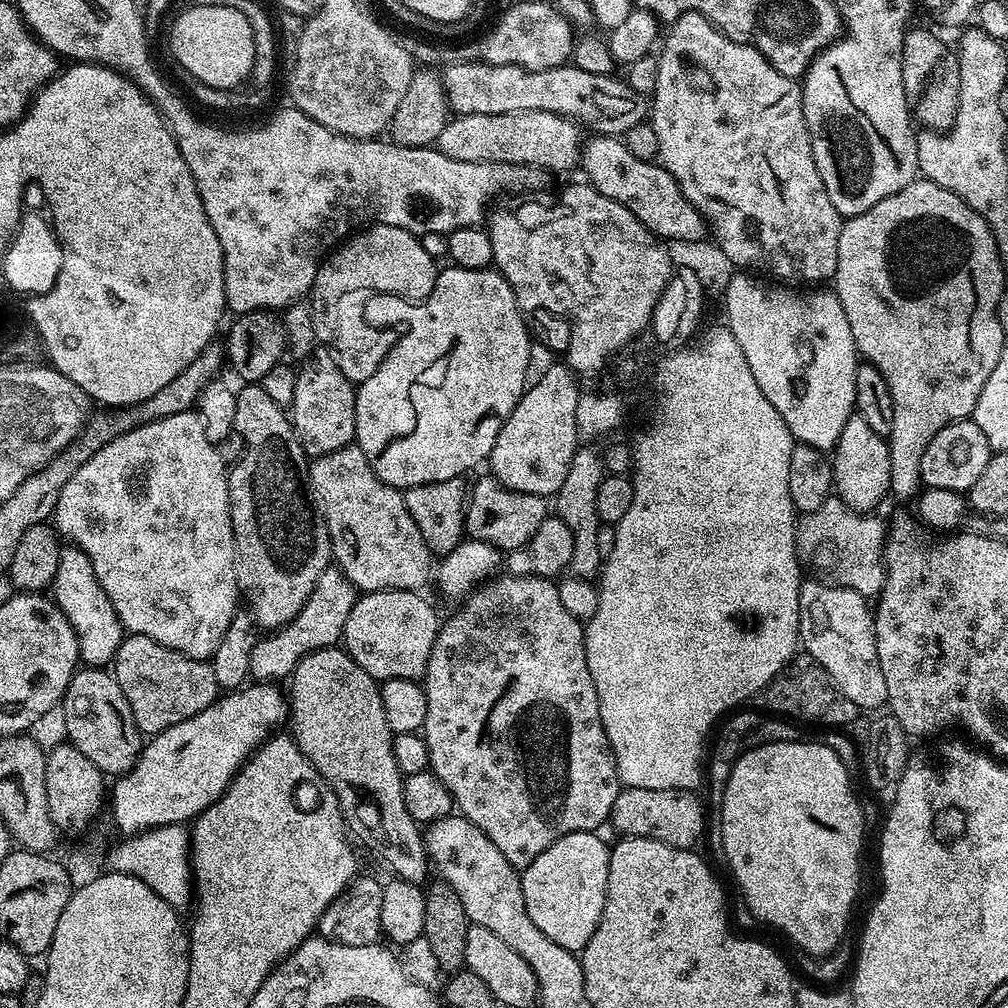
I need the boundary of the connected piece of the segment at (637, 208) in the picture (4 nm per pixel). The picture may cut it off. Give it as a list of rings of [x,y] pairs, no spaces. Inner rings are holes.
[[[614,136],[591,137],[593,140],[583,145],[579,167],[584,168],[587,183],[597,188],[606,198],[614,198],[642,226],[646,226],[661,241],[685,239],[689,242],[705,239],[706,221],[704,215],[682,194],[676,179],[659,163],[651,160],[642,161],[630,154],[623,139]]]

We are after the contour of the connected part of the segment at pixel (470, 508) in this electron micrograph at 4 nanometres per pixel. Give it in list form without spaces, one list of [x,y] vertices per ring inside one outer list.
[[[485,474],[476,485],[466,492],[464,505],[464,530],[471,539],[486,542],[499,548],[501,553],[508,554],[515,548],[527,549],[534,538],[538,526],[550,514],[550,504],[547,499],[538,494],[522,494],[510,490],[497,482],[495,476]]]

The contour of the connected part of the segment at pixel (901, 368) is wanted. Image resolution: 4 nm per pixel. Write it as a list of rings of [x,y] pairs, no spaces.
[[[914,179],[905,188],[898,190],[898,194],[890,194],[890,198],[882,198],[878,206],[870,206],[870,210],[857,216],[849,216],[843,221],[838,237],[834,291],[842,302],[842,310],[846,310],[846,322],[850,322],[850,334],[854,334],[857,353],[867,363],[876,367],[882,374],[882,378],[886,378],[886,386],[890,386],[890,398],[894,402],[894,426],[886,439],[892,471],[890,492],[893,497],[896,495],[900,500],[910,499],[911,501],[921,491],[920,463],[926,446],[930,446],[930,438],[934,438],[934,434],[938,434],[938,430],[942,430],[947,424],[971,417],[974,406],[978,402],[978,394],[982,394],[982,386],[986,386],[986,378],[990,378],[994,366],[998,366],[998,358],[1002,358],[1002,346],[1006,342],[1006,335],[999,326],[996,313],[1000,296],[1006,291],[1004,276],[1006,276],[1006,269],[1000,264],[1000,251],[996,245],[996,239],[990,226],[982,218],[982,214],[970,210],[970,206],[966,206],[966,202],[958,198],[958,194],[929,180]]]

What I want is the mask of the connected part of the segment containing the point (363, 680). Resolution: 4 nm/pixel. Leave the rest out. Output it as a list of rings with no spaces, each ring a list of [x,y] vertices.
[[[340,646],[306,654],[296,663],[290,683],[290,735],[302,754],[306,754],[308,761],[318,770],[321,778],[336,793],[336,801],[340,803],[340,812],[349,833],[357,841],[360,839],[392,871],[391,875],[395,879],[423,885],[429,879],[428,868],[430,872],[426,836],[410,810],[406,810],[405,777],[398,770],[398,762],[394,762],[394,733],[388,725],[386,710],[382,706],[381,685],[373,676],[366,674],[366,670],[362,670],[362,666],[358,666],[351,654]]]

